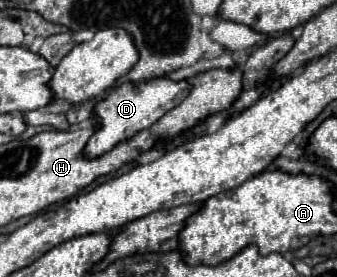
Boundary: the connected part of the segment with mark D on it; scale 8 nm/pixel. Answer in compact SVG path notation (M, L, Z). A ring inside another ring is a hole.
M159 77L155 81L147 81L147 83L139 83L139 85L117 85L109 97L105 101L99 101L95 107L95 115L99 117L101 129L93 133L91 141L87 143L85 153L89 157L97 157L101 153L111 151L117 143L133 137L135 133L151 127L153 123L157 123L169 109L173 109L175 105L181 103L181 99L189 93L189 85L187 81L171 81L167 77Z

